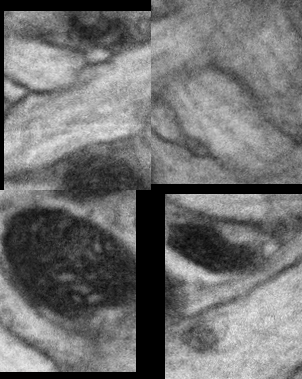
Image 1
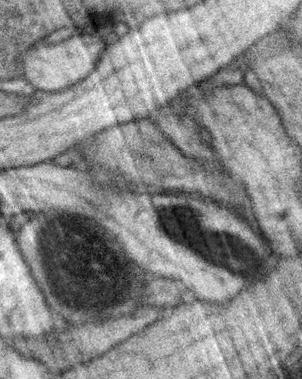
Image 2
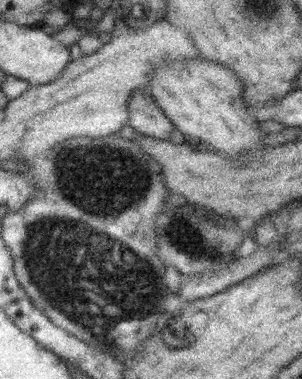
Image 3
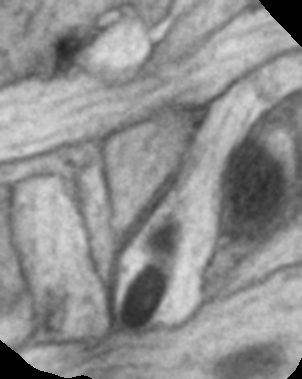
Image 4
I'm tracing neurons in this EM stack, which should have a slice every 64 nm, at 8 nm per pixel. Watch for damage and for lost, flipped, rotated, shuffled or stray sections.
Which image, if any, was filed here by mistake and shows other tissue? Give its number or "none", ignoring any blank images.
none

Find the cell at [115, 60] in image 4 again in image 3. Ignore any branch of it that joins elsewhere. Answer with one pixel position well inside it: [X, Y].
[31, 54]

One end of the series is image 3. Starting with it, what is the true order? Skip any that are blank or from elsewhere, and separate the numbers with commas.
3, 1, 2, 4

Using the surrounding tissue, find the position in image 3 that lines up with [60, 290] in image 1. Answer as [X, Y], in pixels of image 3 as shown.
[76, 297]

